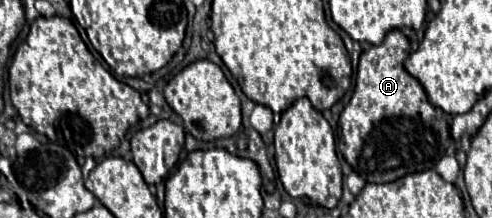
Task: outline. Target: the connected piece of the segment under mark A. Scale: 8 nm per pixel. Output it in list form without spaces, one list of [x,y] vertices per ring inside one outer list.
[[[399,29],[389,31],[379,45],[371,45],[369,51],[363,51],[359,59],[353,97],[339,117],[343,141],[341,153],[345,161],[353,167],[353,171],[367,183],[393,183],[409,173],[433,169],[437,161],[445,155],[445,145],[449,143],[447,119],[439,109],[435,109],[429,103],[419,81],[411,77],[403,67],[409,55],[411,55],[409,41]]]

